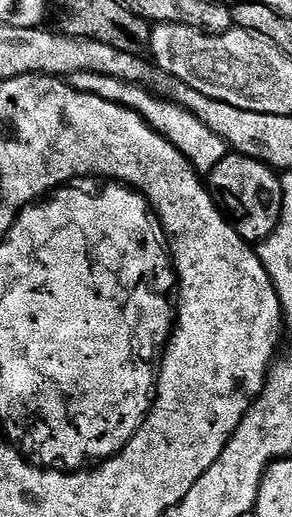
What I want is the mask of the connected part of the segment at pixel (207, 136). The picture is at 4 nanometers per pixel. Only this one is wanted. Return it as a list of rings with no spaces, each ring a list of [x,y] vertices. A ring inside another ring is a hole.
[[[73,73],[66,76],[66,81],[69,86],[81,93],[93,93],[93,97],[113,101],[117,105],[137,113],[154,131],[161,133],[161,137],[165,137],[170,143],[177,145],[177,149],[181,149],[181,153],[185,153],[187,160],[204,177],[210,176],[211,171],[217,169],[217,165],[221,165],[223,158],[229,154],[227,142],[221,137],[217,137],[217,133],[213,133],[213,129],[209,129],[209,125],[204,125],[196,115],[189,113],[189,109],[172,103],[170,99],[163,98],[154,90],[137,83],[126,83],[117,77],[109,77],[101,73]]]

